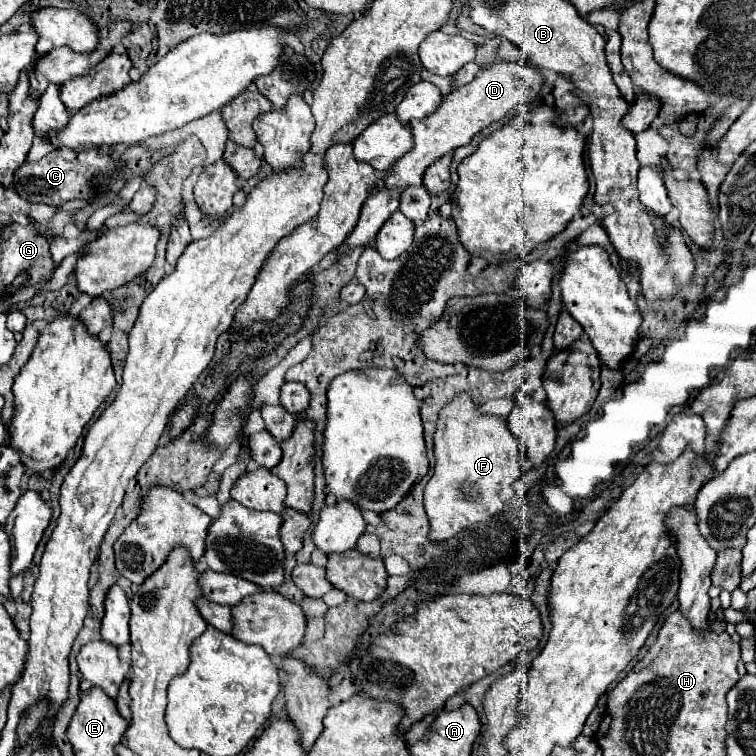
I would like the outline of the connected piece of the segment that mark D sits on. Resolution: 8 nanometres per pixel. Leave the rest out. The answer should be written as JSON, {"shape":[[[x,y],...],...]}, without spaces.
{"shape":[[[526,60],[498,62],[488,66],[486,70],[480,70],[470,84],[458,86],[454,92],[450,92],[428,118],[412,122],[416,146],[408,154],[398,158],[394,166],[384,174],[386,188],[404,190],[408,186],[422,186],[422,176],[432,162],[436,162],[448,152],[454,152],[460,146],[466,146],[478,132],[502,120],[520,102],[536,98],[538,92],[540,92],[540,76],[532,70],[532,66]]]}

